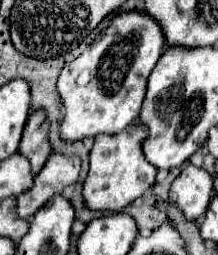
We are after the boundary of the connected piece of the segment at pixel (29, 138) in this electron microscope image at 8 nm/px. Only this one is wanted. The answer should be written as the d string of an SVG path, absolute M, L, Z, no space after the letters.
M33 110L27 126L23 130L23 138L19 150L29 158L33 174L37 174L51 154L49 146L49 122L45 122L45 114L41 110Z

